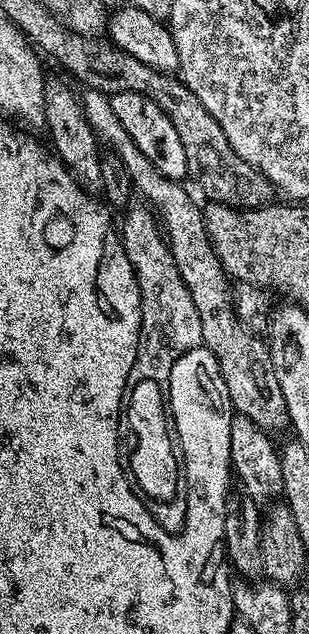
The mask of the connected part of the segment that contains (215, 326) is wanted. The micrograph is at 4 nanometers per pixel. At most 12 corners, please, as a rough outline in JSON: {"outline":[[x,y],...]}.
{"outline":[[88,88],[92,133],[149,200],[222,370],[228,404],[289,423],[272,349],[245,327],[201,205],[134,146]]}

